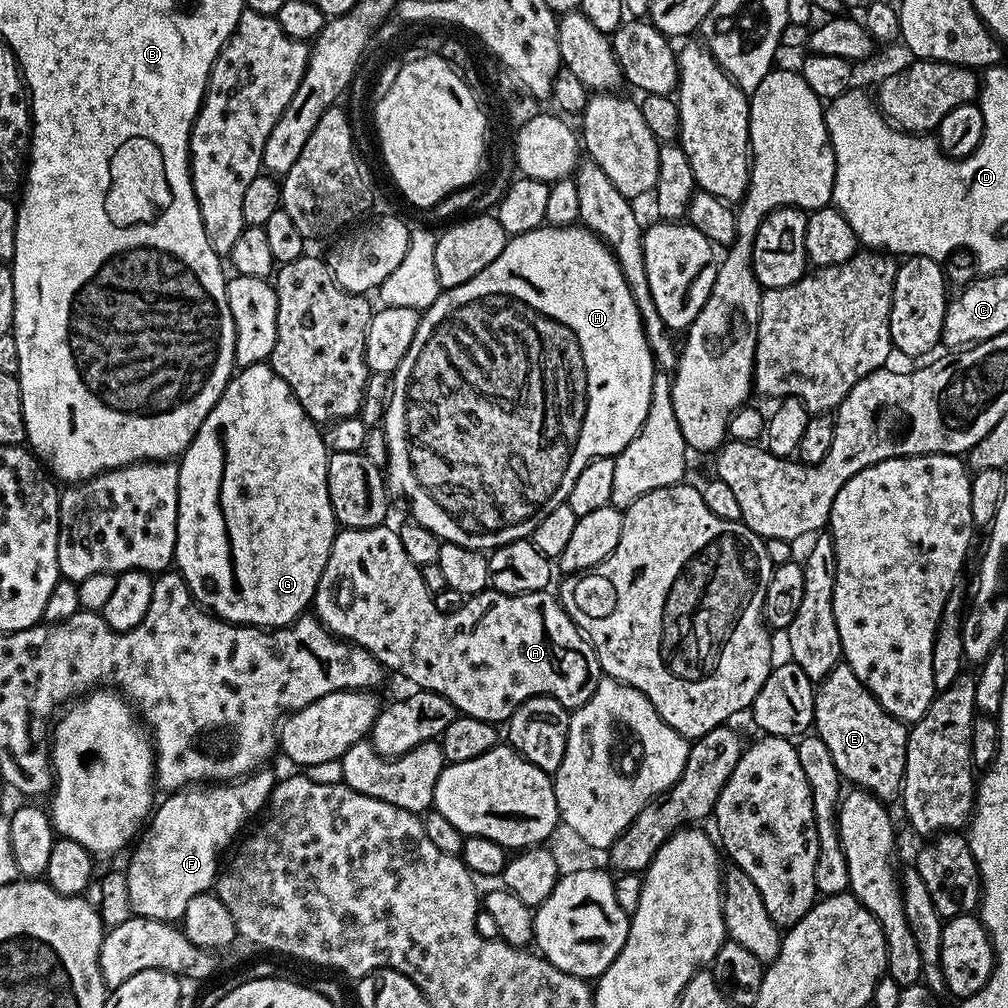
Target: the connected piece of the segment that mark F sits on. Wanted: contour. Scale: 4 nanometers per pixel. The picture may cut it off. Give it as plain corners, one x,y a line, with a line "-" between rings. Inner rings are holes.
264,766
238,780
208,782
165,795
165,800
155,805
139,837
140,845
138,840
131,849
132,857
124,876
129,909
146,918
179,921
190,898
209,891
215,885
218,875
216,859
220,851
245,831
244,823
251,816
259,817
265,811
268,796
277,782
278,776

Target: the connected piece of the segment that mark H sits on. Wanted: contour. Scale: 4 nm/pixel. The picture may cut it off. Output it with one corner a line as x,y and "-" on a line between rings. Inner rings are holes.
541,226
513,236
486,270
462,282
462,286
443,289
440,297
429,308
423,309
414,342
410,342
406,358
402,358
395,372
391,373
391,389
383,405
387,487
397,488
400,492
409,488
413,504
411,519
441,537
445,544
491,550
515,540
527,540
554,506
567,501
570,486
574,486
578,474
586,470
590,461
599,456
615,458
640,433
650,410
652,379
657,375
658,369
652,361
652,351
646,342
634,294
626,284
614,254
593,232
583,226
-
584,380
588,383
588,405
584,405

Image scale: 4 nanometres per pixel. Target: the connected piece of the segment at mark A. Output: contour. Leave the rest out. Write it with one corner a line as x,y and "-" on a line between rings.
381,526
370,529
344,528
337,531
330,550
330,558
322,570
322,578
318,582
314,597
315,619
319,620
333,636
357,648
365,648
381,666
388,670
393,668
398,675
405,676
412,683
412,686
417,689
442,694
456,707
459,715
482,718
494,725
507,722
514,714
514,710
518,710
518,706
522,706
522,702
526,702
535,696
552,696
558,702
562,702
562,706
569,710
581,708
592,697
596,689
596,683
602,679
596,651
593,650
592,643
581,632
580,627
572,621
570,614
564,609
559,599
553,593
551,596
551,591
506,594
495,590
485,590
479,592
476,596
467,597
460,607
454,609
453,612
443,612
438,610
433,593
426,590
426,582
422,582
421,565
410,562
406,550
402,550
399,531
395,527
388,527

